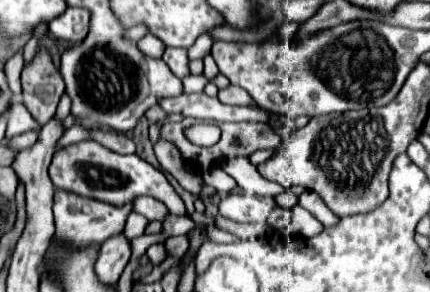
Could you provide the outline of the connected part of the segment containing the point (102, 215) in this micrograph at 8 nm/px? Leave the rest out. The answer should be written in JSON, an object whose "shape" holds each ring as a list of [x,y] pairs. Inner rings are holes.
{"shape":[[[56,190],[54,192],[54,224],[56,224],[56,238],[62,240],[64,244],[72,244],[72,246],[90,246],[94,242],[102,244],[102,240],[120,234],[124,230],[126,218],[132,212],[132,202],[124,204],[124,206],[112,206],[108,202],[100,202],[94,198],[84,198],[78,196],[74,192],[66,192],[66,190]]]}

